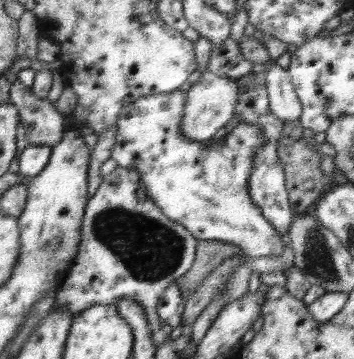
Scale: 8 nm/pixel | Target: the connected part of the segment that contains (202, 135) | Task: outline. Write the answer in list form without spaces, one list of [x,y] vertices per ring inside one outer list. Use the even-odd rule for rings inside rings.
[[[199,37],[195,45],[197,70],[201,72],[199,79],[191,85],[185,95],[185,114],[181,119],[181,134],[193,142],[205,142],[218,136],[220,128],[223,128],[233,117],[237,103],[237,84],[229,77],[218,77],[208,68],[209,40]]]

